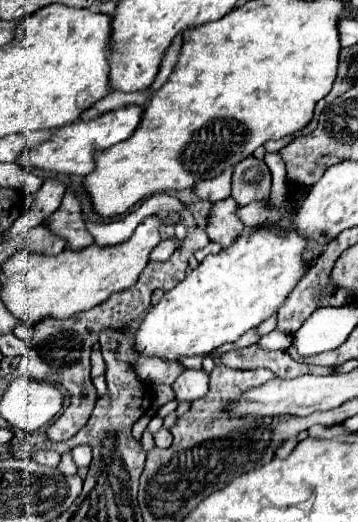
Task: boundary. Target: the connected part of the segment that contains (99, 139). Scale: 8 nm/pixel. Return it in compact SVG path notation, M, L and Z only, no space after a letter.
M123 106L119 110L111 110L107 114L101 114L99 118L93 118L93 120L75 120L69 126L55 130L55 134L49 140L41 142L37 146L27 146L21 152L21 156L17 158L17 164L25 170L37 168L37 170L51 172L51 174L85 176L95 168L93 152L127 140L135 132L137 124L141 122L141 114L143 114L141 106Z

